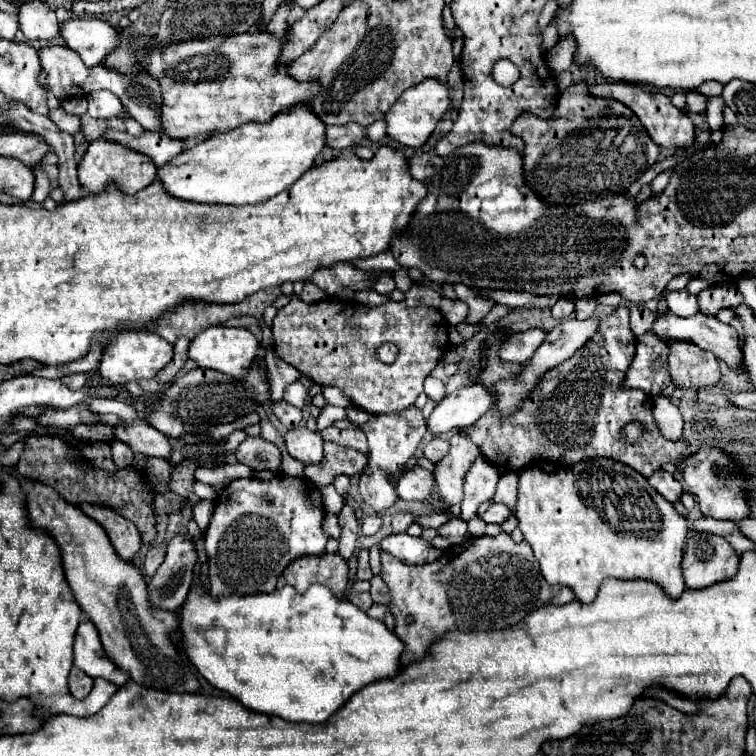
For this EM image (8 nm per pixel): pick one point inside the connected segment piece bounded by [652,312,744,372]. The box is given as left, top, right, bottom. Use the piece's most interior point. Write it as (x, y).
(705, 331)

